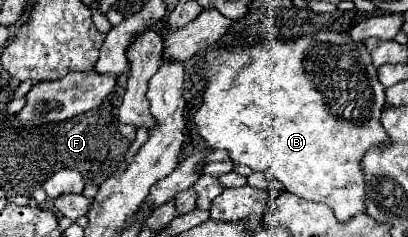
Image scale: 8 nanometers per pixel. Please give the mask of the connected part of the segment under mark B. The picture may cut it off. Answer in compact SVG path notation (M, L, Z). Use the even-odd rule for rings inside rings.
M319 31L319 33L303 35L303 37L297 37L291 41L271 39L271 41L263 41L261 45L257 43L253 47L239 47L237 45L237 47L225 47L225 49L211 49L203 57L201 75L207 81L207 87L203 91L201 105L197 107L197 111L193 115L193 121L197 125L197 133L205 139L209 149L225 149L233 163L247 165L253 171L271 173L277 181L281 181L285 185L285 189L289 193L295 193L297 197L303 197L309 201L319 201L319 203L329 205L339 221L347 221L365 209L365 205L363 205L365 181L363 181L363 173L361 173L361 157L365 155L365 151L369 147L379 145L379 143L387 143L387 133L385 133L383 125L379 123L379 115L385 105L385 87L379 83L377 69L373 67L373 61L361 41L353 41L349 33Z

